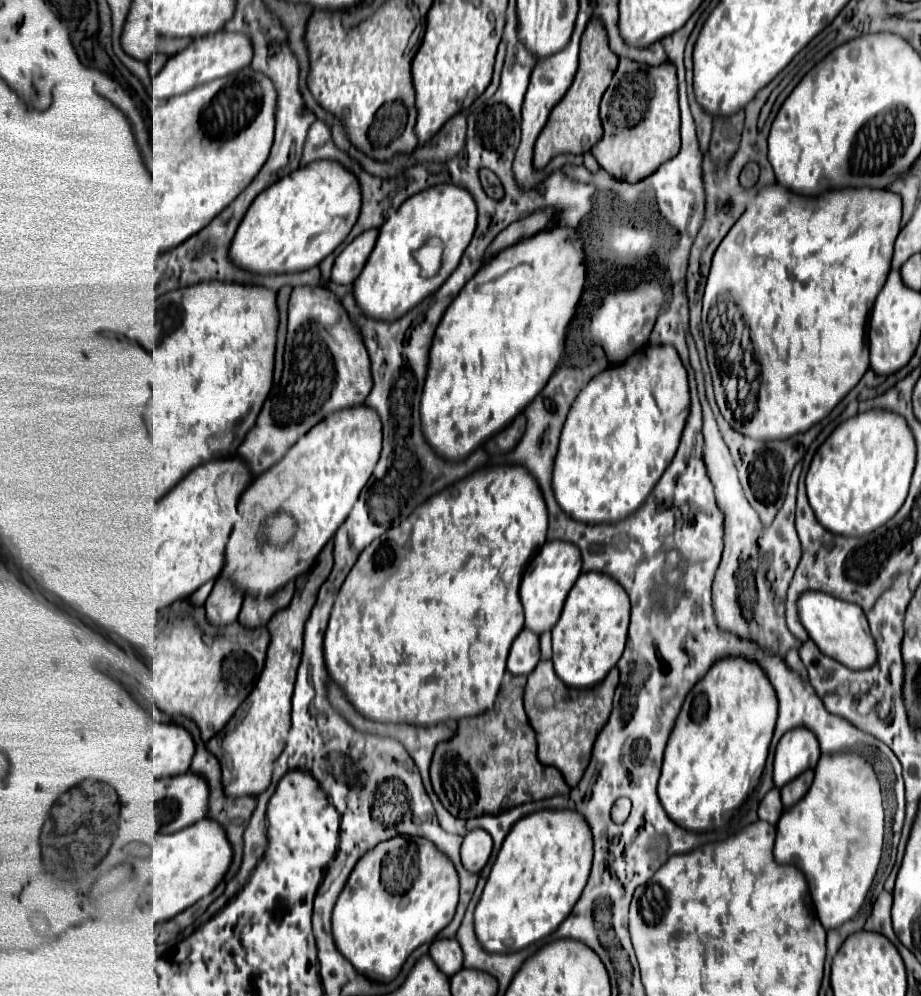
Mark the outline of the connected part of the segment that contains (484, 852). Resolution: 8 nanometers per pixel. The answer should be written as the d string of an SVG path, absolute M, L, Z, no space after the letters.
M472 830L464 836L460 856L466 870L474 874L480 872L486 866L490 852L492 852L492 838L486 830Z

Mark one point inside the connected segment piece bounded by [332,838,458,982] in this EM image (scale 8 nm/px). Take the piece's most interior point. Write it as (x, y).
(376, 931)

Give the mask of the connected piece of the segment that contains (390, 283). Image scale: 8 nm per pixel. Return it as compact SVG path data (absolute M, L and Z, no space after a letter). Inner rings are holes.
M438 184L410 196L398 212L394 212L386 224L380 228L380 236L368 262L360 276L354 280L354 298L358 308L368 318L394 322L402 318L408 310L420 304L428 294L436 292L444 280L454 272L460 262L462 252L472 240L476 228L476 202L468 190L454 184ZM430 238L440 238L444 242L442 266L436 276L424 278L420 274L420 264L414 258L414 252L422 248Z

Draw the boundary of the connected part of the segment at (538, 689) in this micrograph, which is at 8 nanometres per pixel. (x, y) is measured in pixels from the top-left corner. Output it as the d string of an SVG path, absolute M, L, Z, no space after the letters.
M542 660L528 674L528 684L524 692L524 708L532 728L536 730L538 760L546 766L556 766L564 774L566 784L572 788L580 782L590 762L594 740L608 720L608 714L612 710L614 686L616 684L612 682L612 676L610 676L606 678L606 682L594 688L586 688L582 692L568 690L566 684L558 680L558 676L554 674L550 660Z

